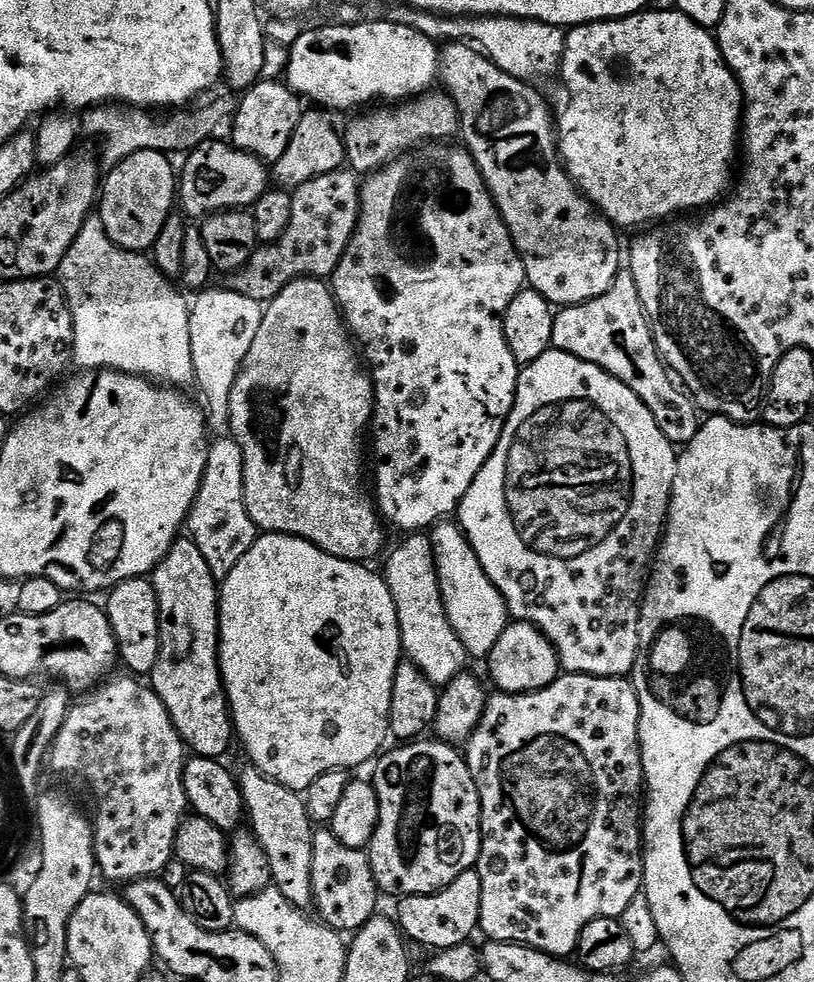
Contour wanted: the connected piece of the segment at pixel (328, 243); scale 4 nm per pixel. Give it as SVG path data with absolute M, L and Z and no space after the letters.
M347 167L299 184L292 192L294 214L290 216L286 234L278 242L257 248L248 265L231 277L231 291L267 302L282 294L290 282L301 280L303 276L331 277L360 223L361 191L361 177Z

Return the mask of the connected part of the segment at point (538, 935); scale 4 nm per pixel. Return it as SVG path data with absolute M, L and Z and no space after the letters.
M560 674L552 684L536 692L497 691L495 695L489 699L483 721L466 746L468 769L480 788L482 847L478 871L482 878L482 910L479 931L485 932L489 941L498 944L524 944L557 958L568 958L575 953L582 930L586 930L590 922L623 917L626 906L641 895L644 886L642 805L646 800L646 785L640 749L640 699L631 679L579 674Z

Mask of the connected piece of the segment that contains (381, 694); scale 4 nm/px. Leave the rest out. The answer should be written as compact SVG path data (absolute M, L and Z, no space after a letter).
M281 532L260 534L250 550L230 571L219 585L220 589L220 676L224 680L224 693L228 696L228 707L232 710L235 735L244 743L244 748L252 758L251 763L271 780L286 786L291 792L301 794L322 774L353 770L359 764L375 761L385 747L384 739L390 736L392 718L392 691L398 666L402 662L400 647L400 623L394 598L388 584L379 571L371 572L369 565L354 560L343 560L326 554L316 544L303 540L300 536L287 536Z

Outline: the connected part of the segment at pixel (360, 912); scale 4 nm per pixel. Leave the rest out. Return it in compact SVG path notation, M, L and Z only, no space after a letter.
M330 830L317 831L312 840L312 849L312 880L316 883L318 904L324 907L323 923L341 934L357 933L377 915L376 903L382 899L369 853L358 848L342 846L342 842L338 842L338 838Z

